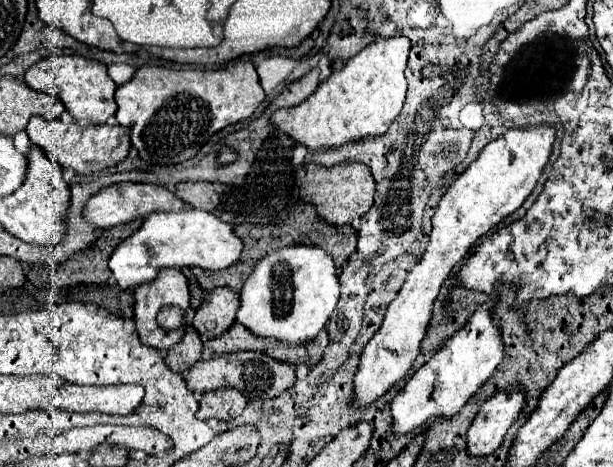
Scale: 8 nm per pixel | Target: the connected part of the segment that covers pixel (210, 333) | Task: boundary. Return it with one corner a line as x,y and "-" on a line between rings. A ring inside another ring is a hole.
212,290
204,304
196,310
192,320
194,330
198,330
200,338
212,340
222,336
236,320
236,312
240,308
240,294
234,290

